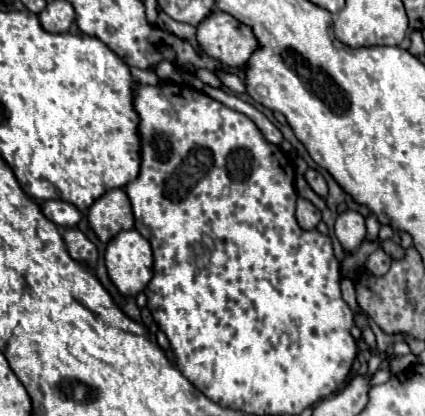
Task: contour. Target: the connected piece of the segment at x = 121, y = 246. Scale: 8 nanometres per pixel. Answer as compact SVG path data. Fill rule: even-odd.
M120 231L106 247L106 269L124 295L138 295L152 279L152 249L136 231Z

